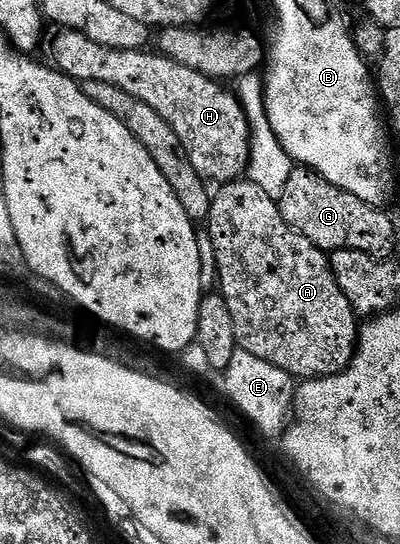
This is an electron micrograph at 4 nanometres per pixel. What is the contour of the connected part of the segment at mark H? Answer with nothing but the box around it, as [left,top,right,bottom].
[51,29,252,185]

